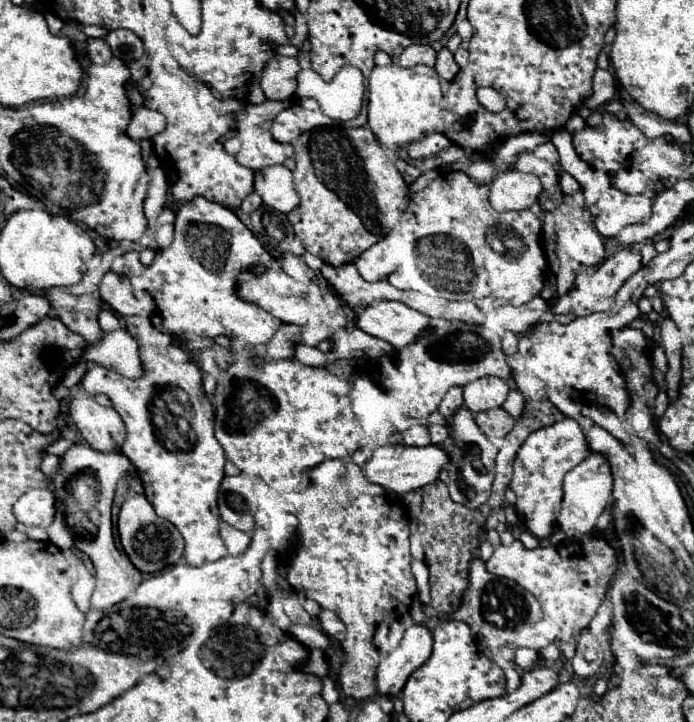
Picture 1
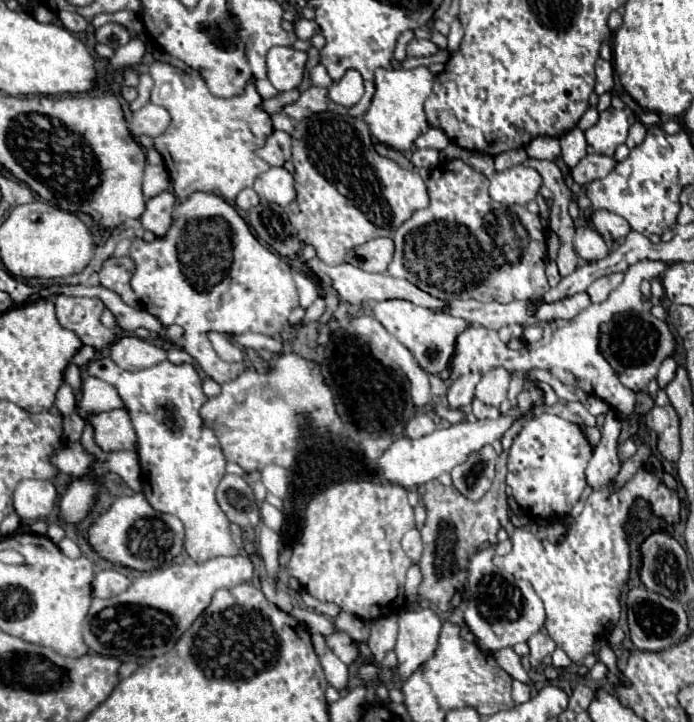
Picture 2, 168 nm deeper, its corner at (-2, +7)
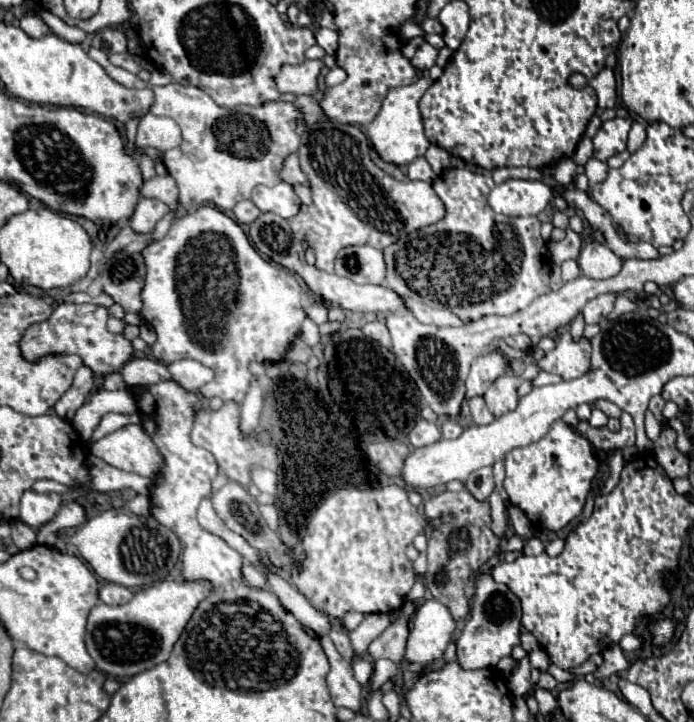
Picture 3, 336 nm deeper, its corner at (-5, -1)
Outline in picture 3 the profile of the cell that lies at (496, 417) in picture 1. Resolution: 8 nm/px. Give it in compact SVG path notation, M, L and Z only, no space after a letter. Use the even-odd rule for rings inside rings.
M473 397L473 401L469 401L469 409L471 409L471 415L473 415L473 421L477 425L489 425L495 417L491 415L491 411L485 407L485 401L483 397Z

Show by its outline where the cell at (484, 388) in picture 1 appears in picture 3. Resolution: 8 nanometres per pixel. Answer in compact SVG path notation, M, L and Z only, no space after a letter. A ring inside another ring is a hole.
M507 373L507 375L501 375L483 395L489 411L495 415L495 417L501 417L503 413L515 409L517 405L517 387L521 383L521 379L517 381L519 377Z

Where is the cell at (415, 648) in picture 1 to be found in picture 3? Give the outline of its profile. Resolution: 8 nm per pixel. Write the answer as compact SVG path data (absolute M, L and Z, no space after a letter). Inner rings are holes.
M425 601L419 605L413 627L407 639L405 661L411 673L425 671L431 661L443 657L447 643L455 631L455 621L451 613L439 601Z

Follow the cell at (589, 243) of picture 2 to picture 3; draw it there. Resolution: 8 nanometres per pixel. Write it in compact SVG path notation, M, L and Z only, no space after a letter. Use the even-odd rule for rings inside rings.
M599 241L585 243L581 247L577 263L581 271L591 279L609 279L621 271L621 259Z

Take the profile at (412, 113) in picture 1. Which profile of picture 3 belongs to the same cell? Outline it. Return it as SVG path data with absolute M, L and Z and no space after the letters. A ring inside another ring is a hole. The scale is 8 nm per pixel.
M423 75L421 79L417 79L411 85L405 87L391 87L387 97L383 99L383 107L377 113L377 117L367 125L367 137L373 143L375 151L381 155L383 161L405 167L409 165L413 159L425 155L425 149L431 145L425 137L423 131L423 119L421 119L421 111L419 111L419 101L425 95L425 91L431 87L431 79L427 75Z

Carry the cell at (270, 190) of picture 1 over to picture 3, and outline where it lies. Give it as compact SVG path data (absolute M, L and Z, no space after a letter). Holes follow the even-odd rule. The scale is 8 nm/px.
M285 181L273 185L273 187L265 187L259 185L257 189L253 189L253 197L251 201L261 209L261 211L271 211L277 213L283 219L293 217L299 207L301 207L301 199L295 195L293 187Z

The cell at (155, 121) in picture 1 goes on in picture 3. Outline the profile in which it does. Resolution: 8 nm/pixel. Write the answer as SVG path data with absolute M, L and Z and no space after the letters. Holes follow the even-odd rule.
M147 113L139 121L135 143L141 149L155 147L159 151L167 151L181 143L181 129L169 117L157 117L157 115Z

